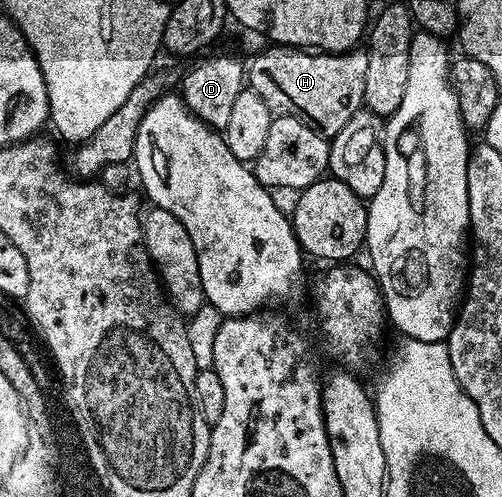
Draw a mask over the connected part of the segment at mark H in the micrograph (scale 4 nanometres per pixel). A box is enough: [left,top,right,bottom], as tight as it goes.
[246,46,368,137]

